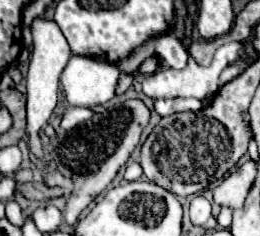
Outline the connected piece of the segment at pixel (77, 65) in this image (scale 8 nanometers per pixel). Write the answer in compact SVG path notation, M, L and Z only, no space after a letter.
M71 56L61 72L61 90L67 104L99 106L115 96L119 70L115 64L97 62L85 56Z

